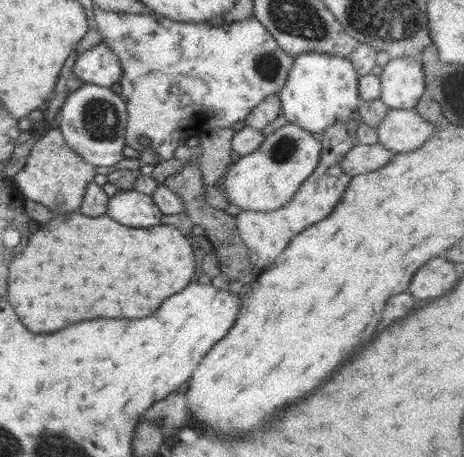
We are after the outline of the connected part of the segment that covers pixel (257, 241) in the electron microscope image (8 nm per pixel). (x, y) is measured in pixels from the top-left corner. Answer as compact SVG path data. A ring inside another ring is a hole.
M342 121L331 124L323 130L320 160L312 174L302 183L290 202L280 210L260 213L242 211L237 217L237 229L249 249L249 260L255 271L261 271L274 264L275 258L288 246L296 234L324 220L337 206L352 176L341 167L344 155L356 144L346 131Z

